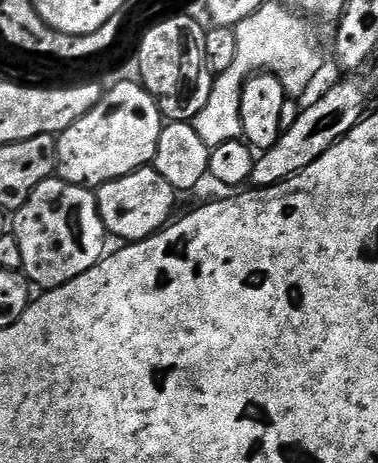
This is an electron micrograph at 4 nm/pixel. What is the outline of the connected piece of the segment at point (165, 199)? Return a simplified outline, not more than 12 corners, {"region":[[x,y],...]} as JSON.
{"region":[[154,166],[95,192],[119,242],[162,232],[177,193]]}

